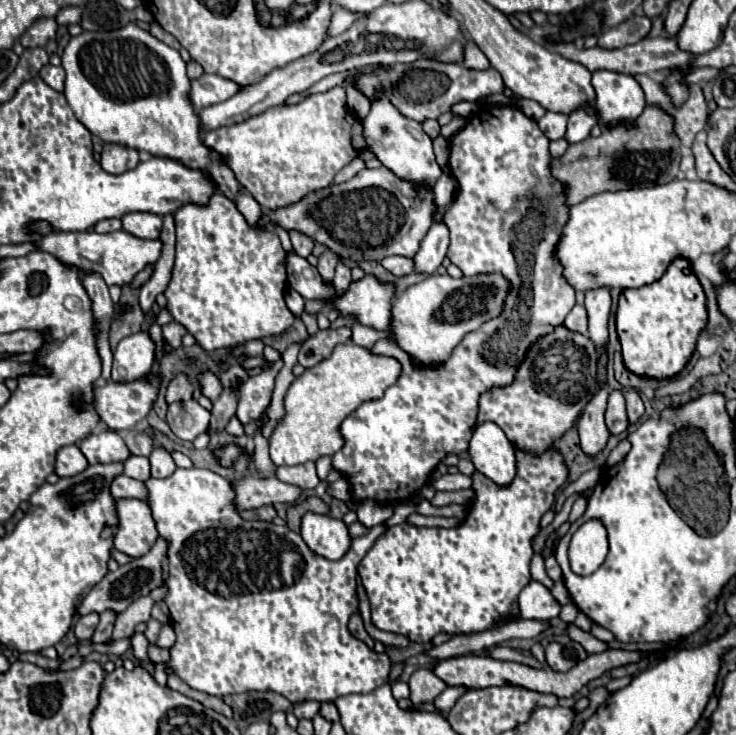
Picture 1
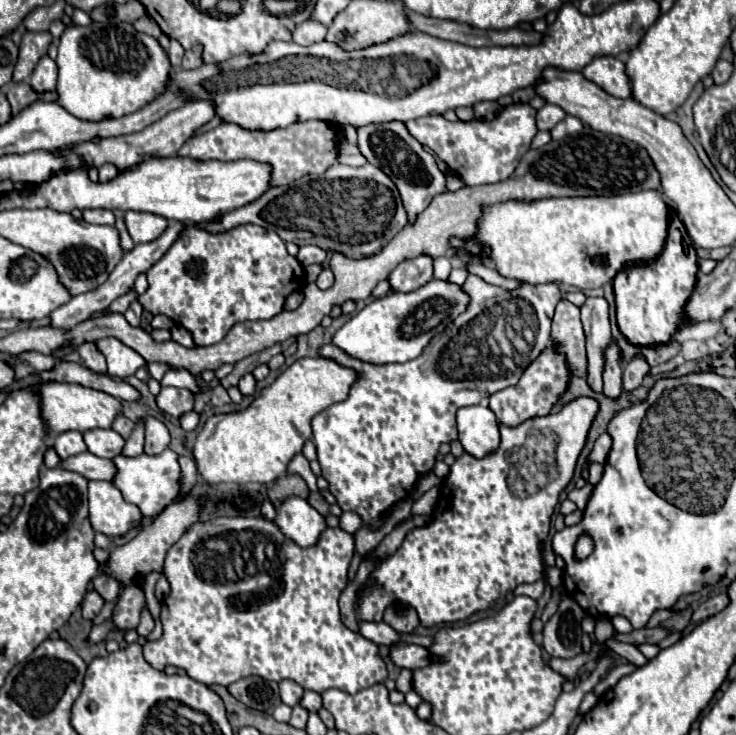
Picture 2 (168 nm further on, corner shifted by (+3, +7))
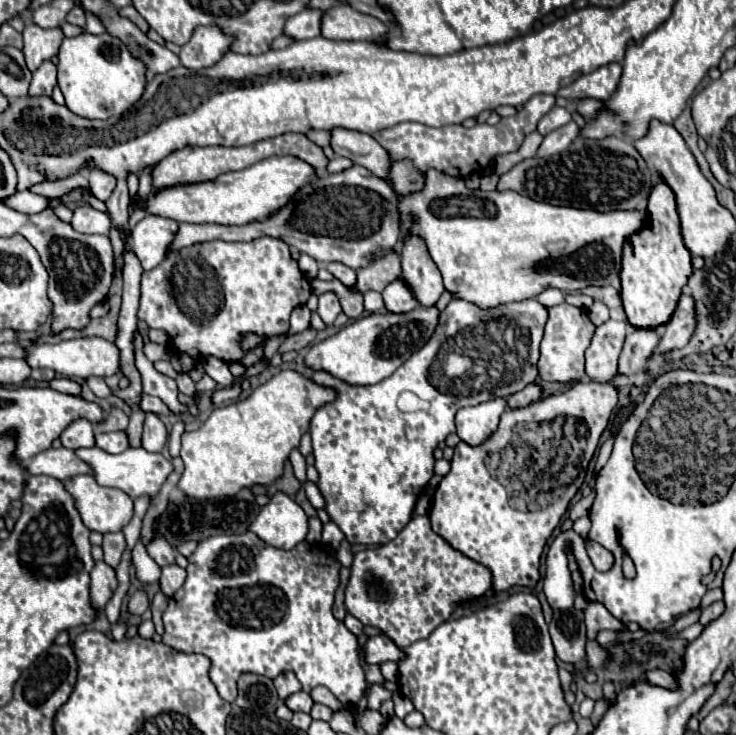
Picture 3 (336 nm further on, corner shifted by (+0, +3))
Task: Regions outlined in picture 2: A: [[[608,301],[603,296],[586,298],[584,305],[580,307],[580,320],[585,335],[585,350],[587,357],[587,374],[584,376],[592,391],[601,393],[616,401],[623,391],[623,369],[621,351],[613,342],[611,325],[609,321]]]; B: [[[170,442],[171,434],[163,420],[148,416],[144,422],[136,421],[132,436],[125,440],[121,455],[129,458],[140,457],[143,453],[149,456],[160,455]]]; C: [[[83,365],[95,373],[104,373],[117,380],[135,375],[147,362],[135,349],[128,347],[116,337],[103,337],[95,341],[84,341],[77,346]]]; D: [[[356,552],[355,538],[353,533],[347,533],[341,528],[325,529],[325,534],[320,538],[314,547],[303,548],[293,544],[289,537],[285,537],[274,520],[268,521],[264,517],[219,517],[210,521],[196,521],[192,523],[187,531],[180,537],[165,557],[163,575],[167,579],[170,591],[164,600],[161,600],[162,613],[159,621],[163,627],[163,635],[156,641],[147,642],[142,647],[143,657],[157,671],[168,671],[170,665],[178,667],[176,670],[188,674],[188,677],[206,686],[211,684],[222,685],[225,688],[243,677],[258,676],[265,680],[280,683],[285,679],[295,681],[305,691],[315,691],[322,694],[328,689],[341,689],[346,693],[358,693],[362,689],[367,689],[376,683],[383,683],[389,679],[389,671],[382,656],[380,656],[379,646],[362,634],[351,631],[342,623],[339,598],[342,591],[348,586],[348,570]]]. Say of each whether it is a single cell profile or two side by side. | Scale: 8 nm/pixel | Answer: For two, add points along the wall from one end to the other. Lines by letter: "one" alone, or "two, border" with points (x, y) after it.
A: two, border (611, 340), (604, 348), (603, 390)
B: two, border (143, 422), (144, 437), (144, 452)
C: two, border (97, 340), (96, 347), (106, 361), (107, 373)
D: one

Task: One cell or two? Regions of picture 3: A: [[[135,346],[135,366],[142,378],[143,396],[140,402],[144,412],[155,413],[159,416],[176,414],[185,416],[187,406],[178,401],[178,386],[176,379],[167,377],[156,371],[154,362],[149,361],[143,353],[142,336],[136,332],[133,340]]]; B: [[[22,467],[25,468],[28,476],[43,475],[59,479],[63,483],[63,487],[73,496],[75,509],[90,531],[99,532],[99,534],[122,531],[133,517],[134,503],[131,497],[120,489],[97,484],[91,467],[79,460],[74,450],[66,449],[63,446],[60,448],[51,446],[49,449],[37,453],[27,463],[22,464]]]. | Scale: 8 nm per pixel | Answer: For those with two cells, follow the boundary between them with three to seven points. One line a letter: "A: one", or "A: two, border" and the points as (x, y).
A: two, border (144, 394), (157, 396), (173, 413)
B: two, border (91, 475), (79, 473), (68, 476), (61, 481)

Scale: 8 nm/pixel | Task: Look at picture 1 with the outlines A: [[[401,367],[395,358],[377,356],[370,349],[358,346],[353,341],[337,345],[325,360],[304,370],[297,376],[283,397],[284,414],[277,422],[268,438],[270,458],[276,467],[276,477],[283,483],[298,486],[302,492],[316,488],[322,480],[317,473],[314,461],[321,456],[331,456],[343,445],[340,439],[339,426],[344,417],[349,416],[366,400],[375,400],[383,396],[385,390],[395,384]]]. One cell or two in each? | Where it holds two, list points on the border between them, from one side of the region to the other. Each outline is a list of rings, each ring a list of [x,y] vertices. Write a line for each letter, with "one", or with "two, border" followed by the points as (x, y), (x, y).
A: two, border (313, 461), (309, 460), (296, 465), (280, 466), (276, 469)

